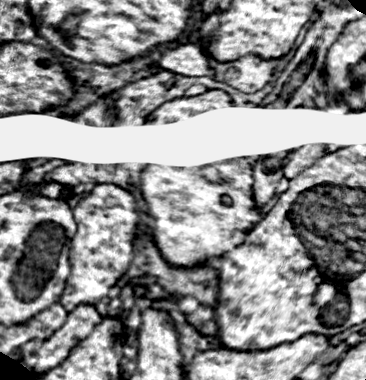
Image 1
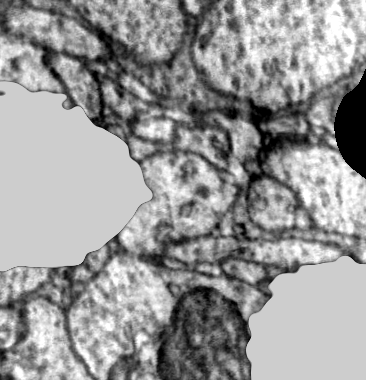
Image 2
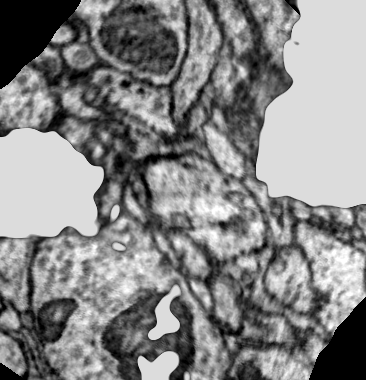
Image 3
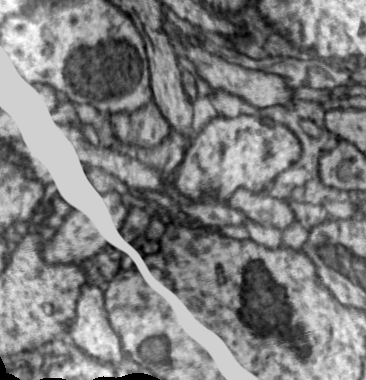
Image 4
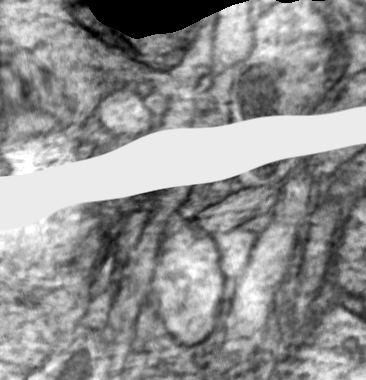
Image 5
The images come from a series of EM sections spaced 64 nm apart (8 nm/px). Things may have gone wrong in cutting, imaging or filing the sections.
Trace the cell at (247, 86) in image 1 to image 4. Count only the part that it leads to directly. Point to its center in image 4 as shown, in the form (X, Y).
(343, 167)

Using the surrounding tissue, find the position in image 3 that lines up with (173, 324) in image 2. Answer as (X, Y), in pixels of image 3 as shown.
(135, 302)

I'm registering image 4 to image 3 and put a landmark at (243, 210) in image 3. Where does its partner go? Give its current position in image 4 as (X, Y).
(266, 136)

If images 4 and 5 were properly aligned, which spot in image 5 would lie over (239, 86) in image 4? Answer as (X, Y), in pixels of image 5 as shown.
(253, 279)

